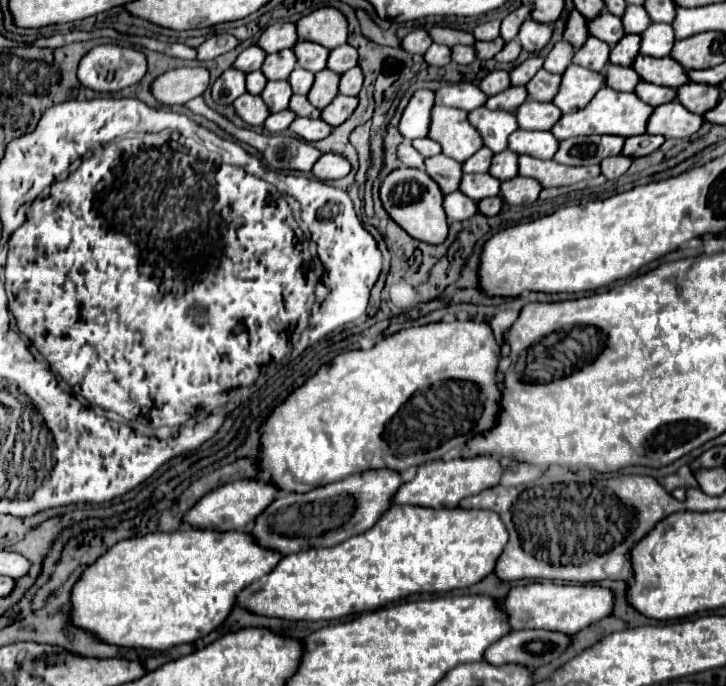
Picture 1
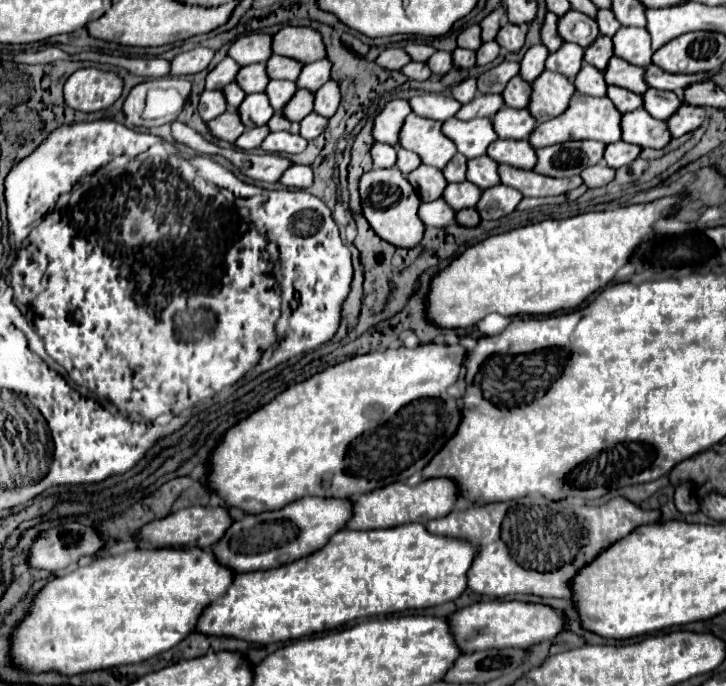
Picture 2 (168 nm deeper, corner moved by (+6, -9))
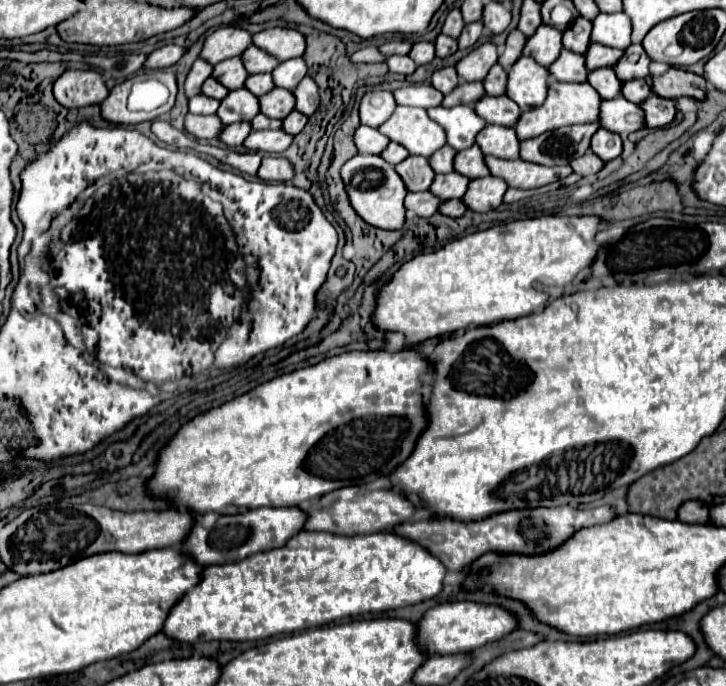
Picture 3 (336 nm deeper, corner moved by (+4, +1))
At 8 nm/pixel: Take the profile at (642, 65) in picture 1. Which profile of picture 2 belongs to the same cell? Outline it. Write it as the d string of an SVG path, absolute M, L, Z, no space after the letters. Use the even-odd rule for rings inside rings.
M612 56L612 60L608 62L608 68L604 70L604 80L636 94L644 94L648 90L644 82L644 68L636 68L626 60L620 60L618 56Z

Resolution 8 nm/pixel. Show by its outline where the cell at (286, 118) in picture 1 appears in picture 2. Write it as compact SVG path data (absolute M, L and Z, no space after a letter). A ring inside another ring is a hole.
M266 126L250 128L250 130L244 130L234 144L236 144L240 150L254 150L254 148L260 146L260 142L264 140L266 134L268 134L268 128L266 128Z

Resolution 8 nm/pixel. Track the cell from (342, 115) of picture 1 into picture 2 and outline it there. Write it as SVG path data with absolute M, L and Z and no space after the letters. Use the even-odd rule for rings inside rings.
M314 112L308 114L304 120L300 120L300 136L304 136L306 140L314 140L316 136L320 136L324 132L324 128L328 126L328 118L324 116L316 116Z

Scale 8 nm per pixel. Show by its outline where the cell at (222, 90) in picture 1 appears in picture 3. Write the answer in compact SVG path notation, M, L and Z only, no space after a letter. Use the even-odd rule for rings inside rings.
M196 94L194 98L190 98L190 112L194 114L216 114L220 106L220 100L210 98L206 94Z

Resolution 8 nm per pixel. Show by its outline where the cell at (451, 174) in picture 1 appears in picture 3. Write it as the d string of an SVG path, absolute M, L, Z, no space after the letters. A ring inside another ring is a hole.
M408 156L400 164L394 166L402 180L406 182L406 188L410 192L420 192L420 190L430 190L436 172L430 166L430 160L422 156Z

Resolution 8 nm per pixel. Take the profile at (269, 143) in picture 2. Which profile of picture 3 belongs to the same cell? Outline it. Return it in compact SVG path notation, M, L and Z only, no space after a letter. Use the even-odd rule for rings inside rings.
M258 130L246 138L244 146L248 150L258 150L264 154L280 154L292 144L294 136L286 134L284 130Z

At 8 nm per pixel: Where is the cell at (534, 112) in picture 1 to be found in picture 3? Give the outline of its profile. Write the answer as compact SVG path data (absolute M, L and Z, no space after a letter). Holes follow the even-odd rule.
M486 96L478 100L474 106L476 112L488 122L488 124L500 124L500 126L516 126L518 118L522 116L520 106L508 98L508 96Z

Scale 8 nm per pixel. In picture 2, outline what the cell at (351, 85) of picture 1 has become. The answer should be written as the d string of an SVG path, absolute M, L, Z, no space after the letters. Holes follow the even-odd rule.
M328 82L322 84L316 92L314 92L314 112L328 118L338 110L340 104L340 88L336 82Z

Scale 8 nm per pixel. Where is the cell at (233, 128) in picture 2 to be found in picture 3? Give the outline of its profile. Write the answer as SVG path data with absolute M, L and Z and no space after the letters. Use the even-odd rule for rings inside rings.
M188 114L186 116L186 130L190 134L194 134L200 140L208 140L208 138L216 138L222 132L224 124L216 114L210 116L196 116L196 114Z

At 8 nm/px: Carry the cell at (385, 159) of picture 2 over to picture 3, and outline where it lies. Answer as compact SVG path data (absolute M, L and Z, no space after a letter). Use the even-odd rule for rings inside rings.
M360 126L356 130L354 142L356 142L360 154L382 154L382 150L390 144L390 138L380 134L376 128Z

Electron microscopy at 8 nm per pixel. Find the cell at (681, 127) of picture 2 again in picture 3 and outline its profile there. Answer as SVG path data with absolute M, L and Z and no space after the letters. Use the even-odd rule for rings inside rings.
M652 94L640 106L646 112L646 126L648 128L664 128L664 126L668 126L670 122L674 122L676 112L678 112L674 100L666 100L666 98L660 98L656 94Z

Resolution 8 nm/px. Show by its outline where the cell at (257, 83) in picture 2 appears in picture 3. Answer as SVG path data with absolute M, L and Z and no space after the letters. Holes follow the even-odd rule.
M238 56L238 58L230 58L230 60L226 60L226 62L218 62L218 64L214 66L214 74L212 74L212 76L218 78L226 88L238 90L238 88L244 86L244 82L246 82L246 78L248 78L250 74L246 72L242 58Z

